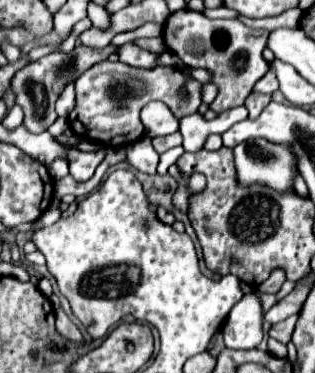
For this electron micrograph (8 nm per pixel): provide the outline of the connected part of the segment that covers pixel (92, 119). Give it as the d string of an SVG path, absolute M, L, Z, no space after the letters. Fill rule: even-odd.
M106 60L86 70L74 82L74 86L76 86L76 106L68 116L70 128L78 136L92 138L96 142L114 148L132 144L144 134L144 126L140 122L140 110L152 100L162 100L174 112L176 118L194 114L200 106L200 82L184 80L184 76L170 66L156 70L140 70L140 68L130 68L124 62ZM142 78L146 78L146 82L142 82ZM182 88L188 94L180 98Z

